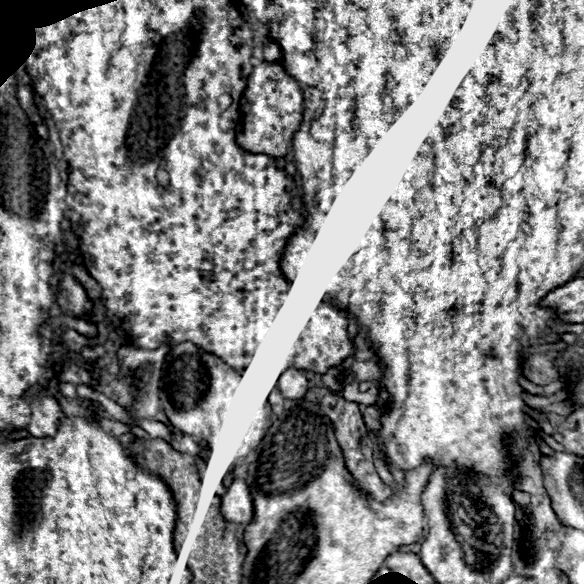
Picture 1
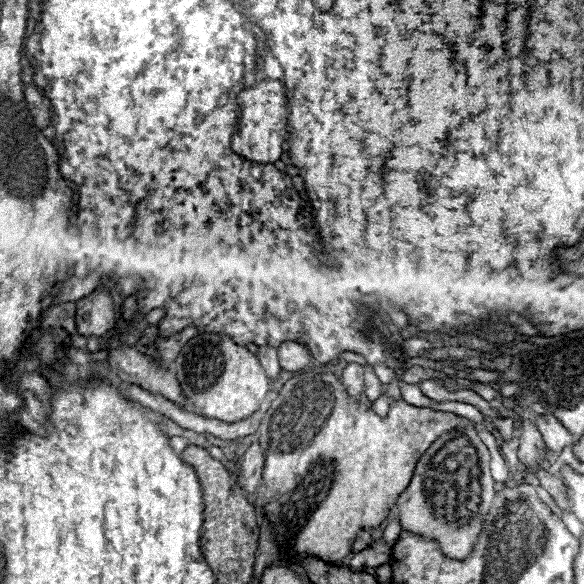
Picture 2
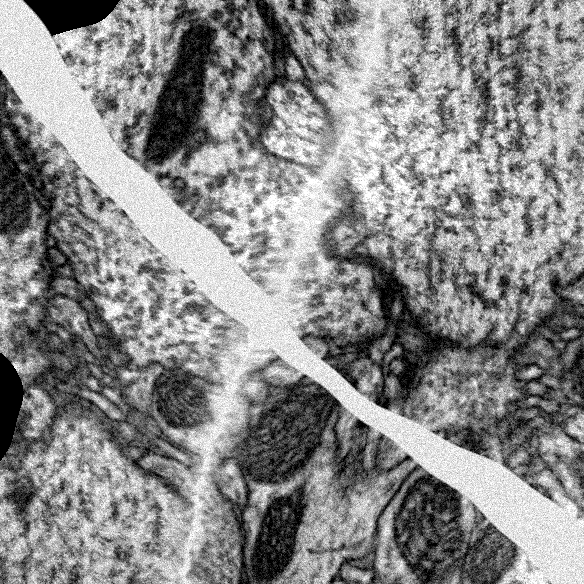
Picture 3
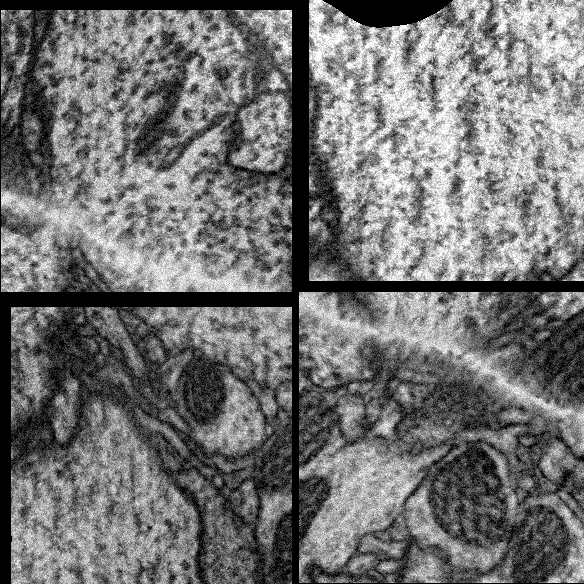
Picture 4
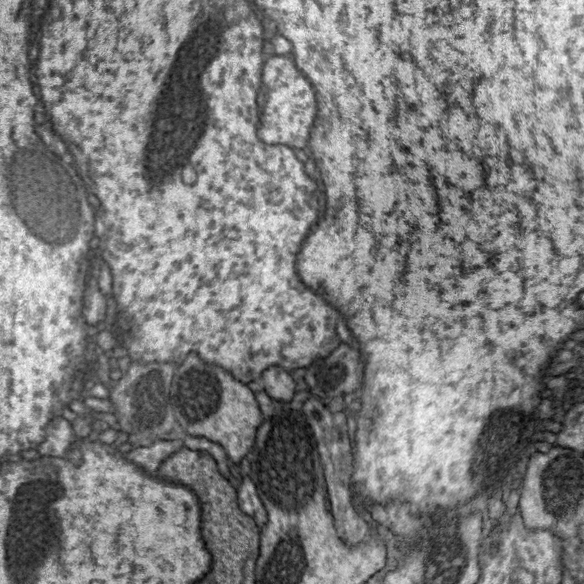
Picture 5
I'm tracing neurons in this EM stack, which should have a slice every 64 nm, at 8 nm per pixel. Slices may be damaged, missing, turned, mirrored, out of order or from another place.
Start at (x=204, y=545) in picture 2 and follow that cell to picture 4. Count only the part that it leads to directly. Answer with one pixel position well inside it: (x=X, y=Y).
(x=229, y=564)

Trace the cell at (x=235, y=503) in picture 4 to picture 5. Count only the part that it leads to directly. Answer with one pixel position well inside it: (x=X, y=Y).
(x=250, y=501)

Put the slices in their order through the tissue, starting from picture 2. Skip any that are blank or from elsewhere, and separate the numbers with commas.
2, 4, 3, 1, 5

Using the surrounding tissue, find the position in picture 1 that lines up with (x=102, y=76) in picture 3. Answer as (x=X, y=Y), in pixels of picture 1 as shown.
(x=79, y=66)

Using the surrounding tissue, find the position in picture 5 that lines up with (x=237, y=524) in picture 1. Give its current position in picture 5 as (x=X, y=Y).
(x=254, y=517)

